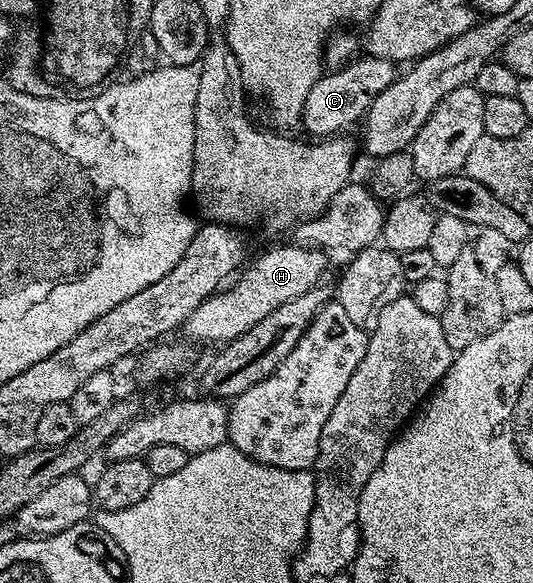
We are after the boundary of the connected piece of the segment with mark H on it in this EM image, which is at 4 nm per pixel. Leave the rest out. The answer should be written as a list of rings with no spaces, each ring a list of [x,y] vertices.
[[[292,246],[273,247],[270,251],[263,252],[255,263],[250,262],[232,280],[233,287],[226,286],[218,290],[216,295],[210,295],[207,301],[203,301],[203,305],[199,305],[195,313],[191,313],[189,320],[183,324],[183,331],[193,339],[206,339],[209,343],[224,345],[247,333],[251,325],[259,325],[259,321],[263,321],[267,313],[275,313],[279,305],[287,305],[287,301],[318,286],[322,282],[321,274],[324,273],[330,256],[319,247]]]

